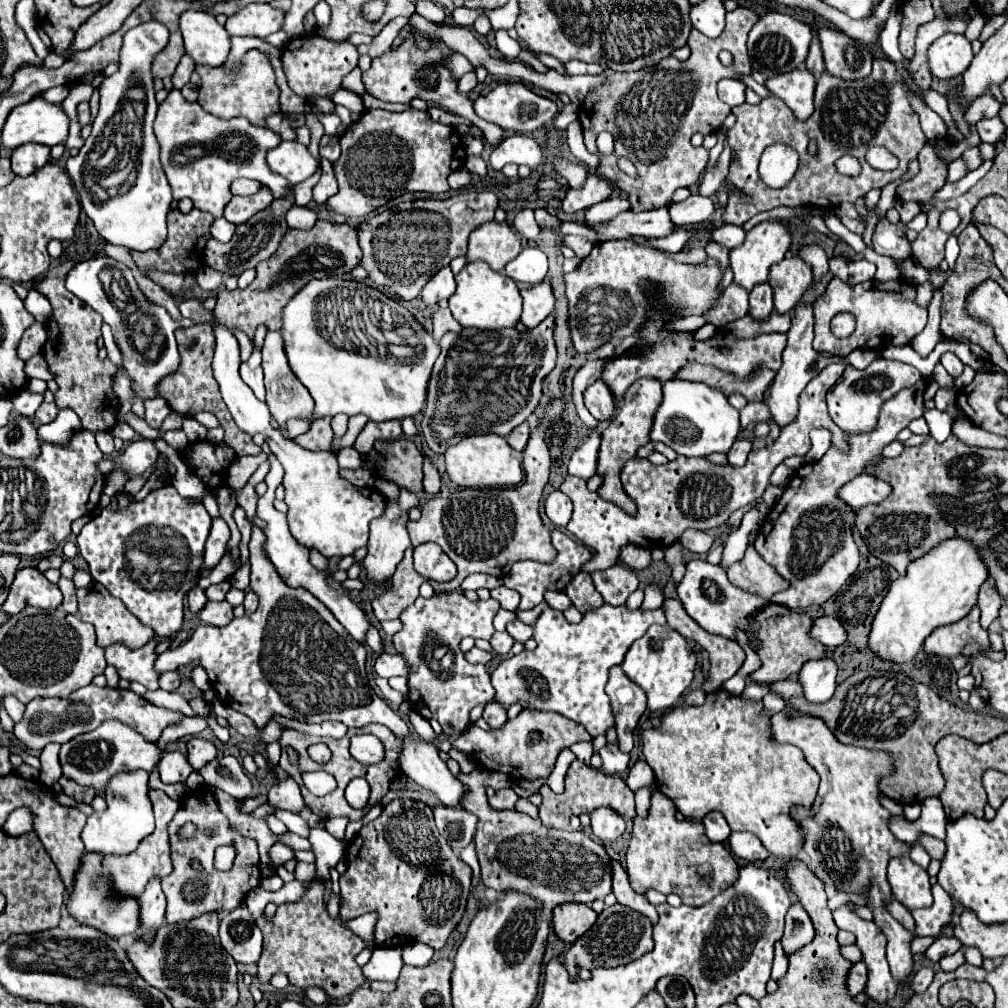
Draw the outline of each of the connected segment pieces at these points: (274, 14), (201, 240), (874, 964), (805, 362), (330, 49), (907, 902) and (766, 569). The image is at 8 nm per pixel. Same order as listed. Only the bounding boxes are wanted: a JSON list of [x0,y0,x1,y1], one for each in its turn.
[[225,4,283,38],[129,208,213,276],[833,906,901,1004],[767,300,843,426],[281,36,359,100],[887,856,931,908],[727,546,787,600]]

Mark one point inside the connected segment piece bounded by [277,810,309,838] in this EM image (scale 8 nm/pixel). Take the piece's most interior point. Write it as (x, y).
(294, 822)

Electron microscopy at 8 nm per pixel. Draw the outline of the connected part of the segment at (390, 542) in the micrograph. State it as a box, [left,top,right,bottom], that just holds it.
[363,490,419,586]

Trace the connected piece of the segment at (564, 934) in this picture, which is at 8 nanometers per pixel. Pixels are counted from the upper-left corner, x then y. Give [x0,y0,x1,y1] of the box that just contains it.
[553,904,597,944]

